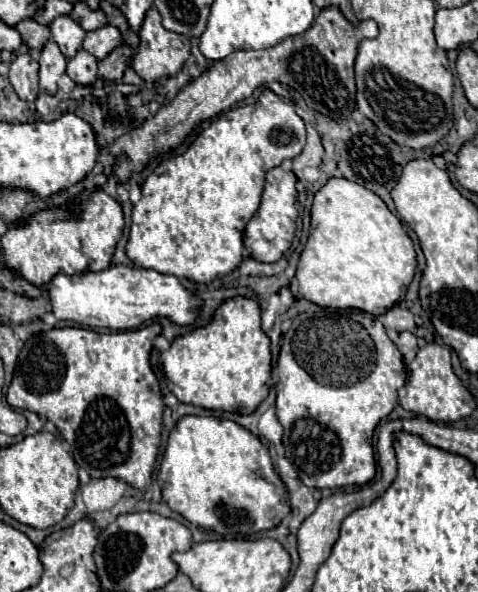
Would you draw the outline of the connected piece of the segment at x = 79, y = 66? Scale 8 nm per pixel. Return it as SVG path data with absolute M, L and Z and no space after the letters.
M79 49L73 59L67 61L67 75L77 85L87 85L97 79L97 59L87 53L85 49Z

